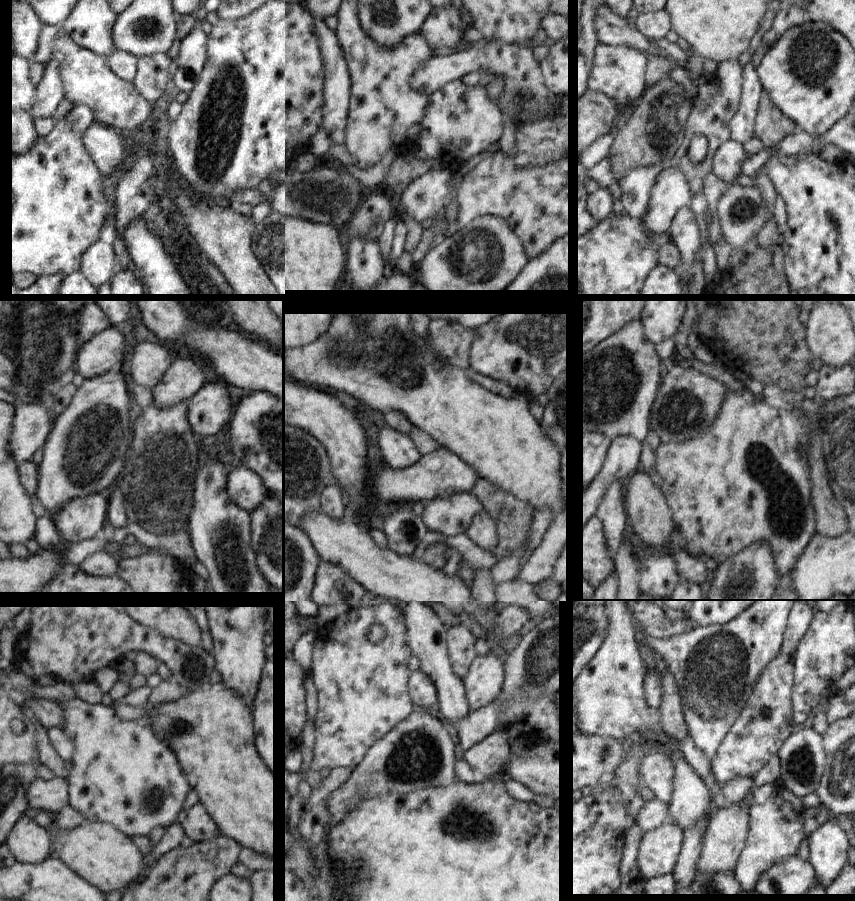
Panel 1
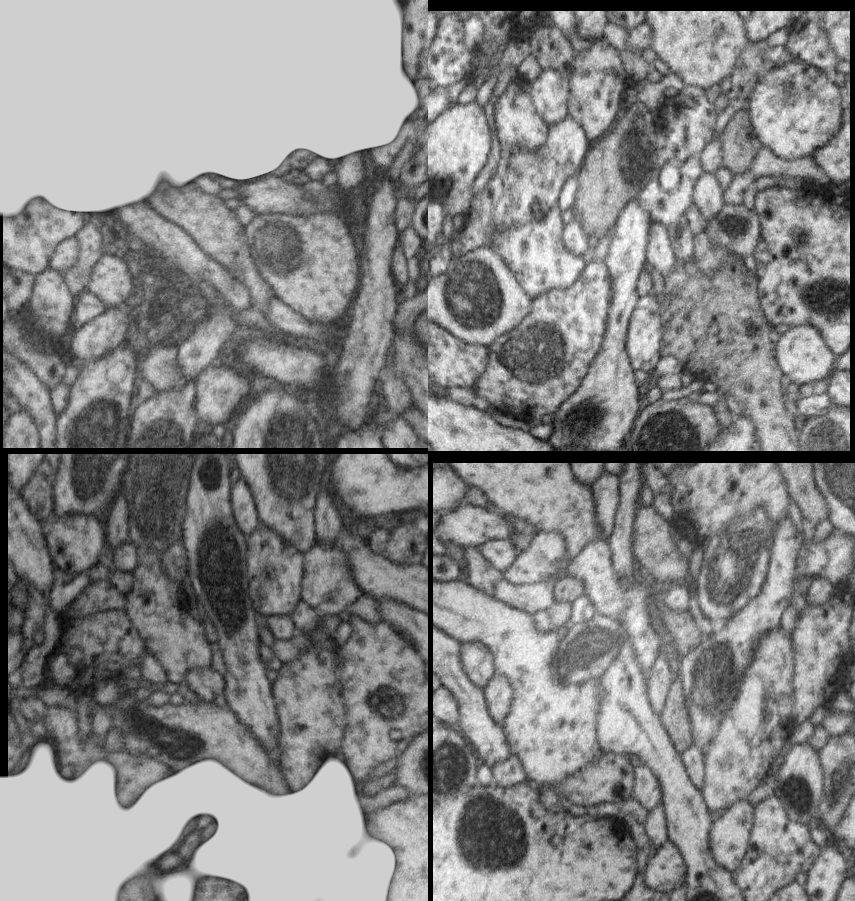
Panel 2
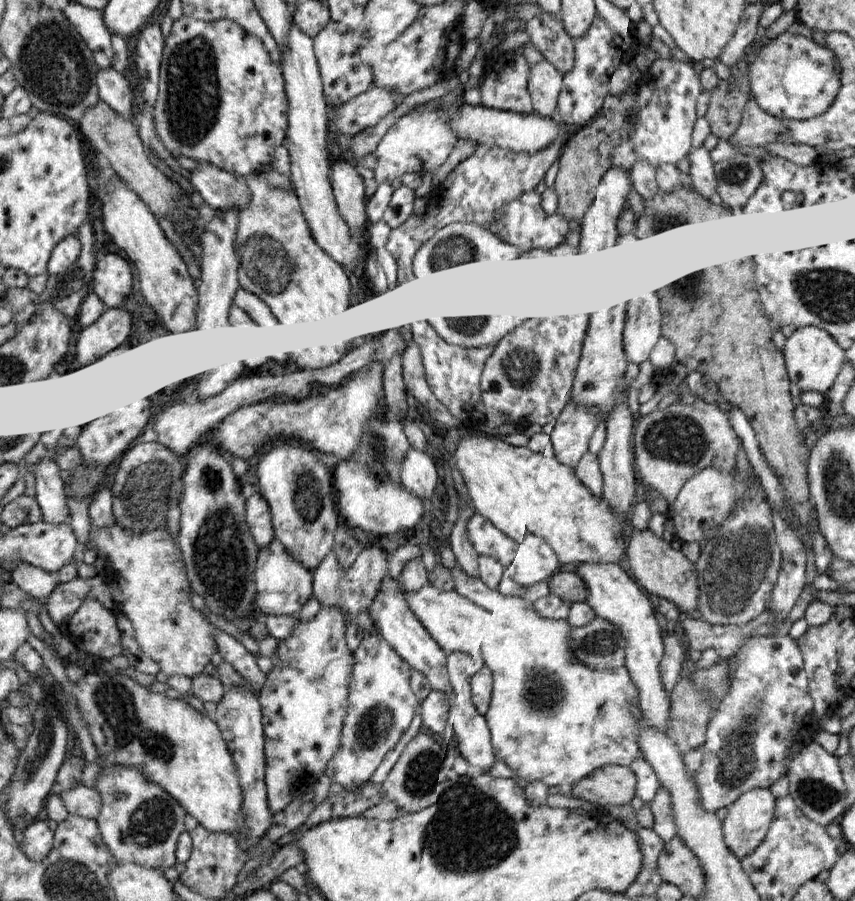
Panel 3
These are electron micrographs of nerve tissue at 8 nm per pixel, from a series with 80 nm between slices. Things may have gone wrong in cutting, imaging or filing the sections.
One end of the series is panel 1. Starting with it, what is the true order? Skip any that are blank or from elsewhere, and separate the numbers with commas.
1, 2, 3

